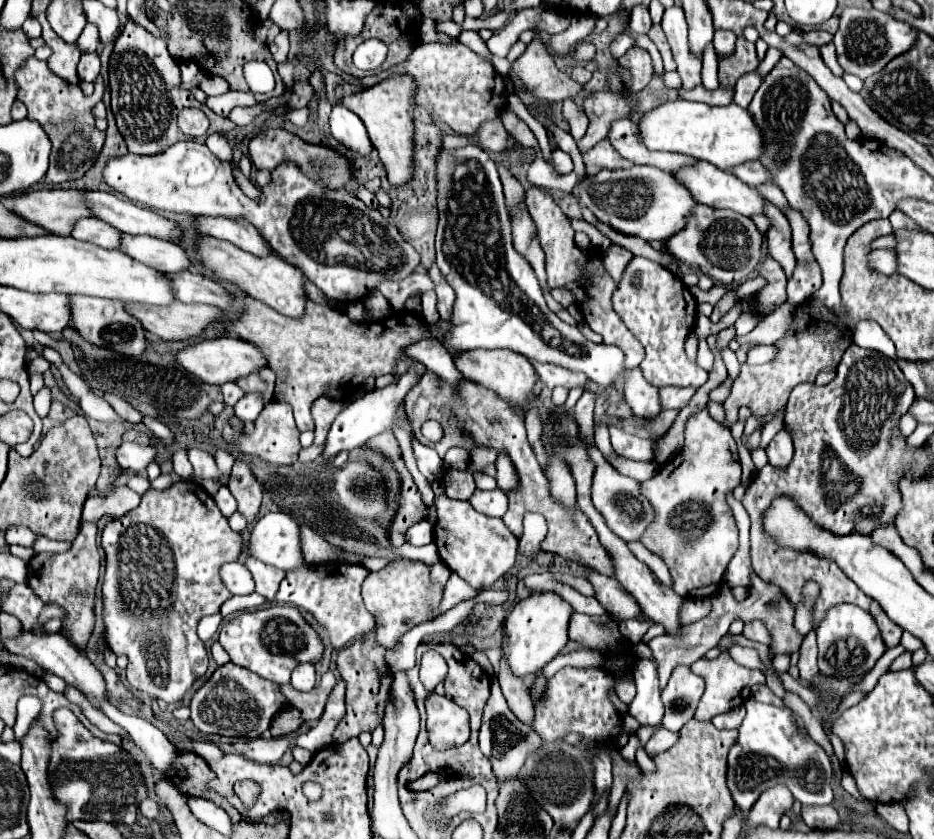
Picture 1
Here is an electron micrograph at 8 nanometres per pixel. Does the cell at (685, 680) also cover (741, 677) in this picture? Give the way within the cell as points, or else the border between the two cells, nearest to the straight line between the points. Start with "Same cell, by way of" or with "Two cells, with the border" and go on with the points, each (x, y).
Two cells, with the border (690, 666), (690, 669), (696, 675), (702, 677), (702, 679), (705, 681), (705, 691), (702, 695), (702, 698), (700, 699), (694, 718)

